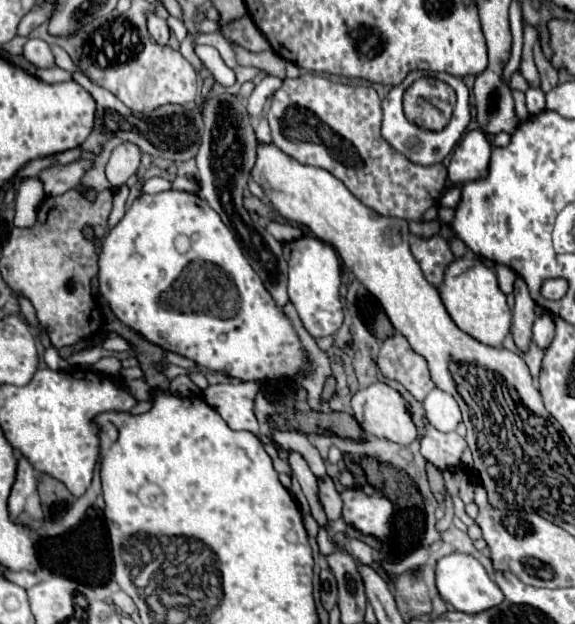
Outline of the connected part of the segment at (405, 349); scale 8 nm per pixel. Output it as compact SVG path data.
M396 333L388 337L378 355L378 367L382 369L384 377L400 381L418 401L424 401L426 393L430 393L436 385L430 379L426 359L418 355L404 335Z

